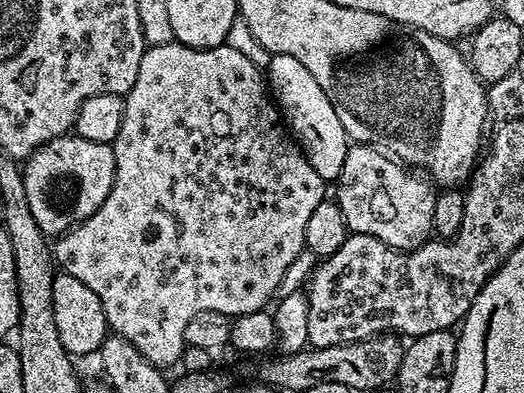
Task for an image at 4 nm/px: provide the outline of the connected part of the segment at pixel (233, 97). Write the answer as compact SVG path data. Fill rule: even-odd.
M179 43L145 48L142 63L138 63L138 79L124 97L122 127L118 127L118 135L112 140L111 146L116 174L110 195L106 195L102 207L94 211L90 219L73 225L67 233L55 238L54 261L63 272L74 275L74 279L82 279L82 283L86 283L86 287L98 295L108 328L115 336L134 343L134 347L138 347L138 351L142 351L150 363L167 367L183 358L186 327L194 315L202 311L222 311L229 315L258 313L267 306L264 304L268 300L271 302L277 296L276 288L283 283L288 268L299 259L300 253L305 252L306 223L310 223L314 207L326 199L326 182L320 178L318 171L314 171L314 167L310 167L306 155L286 128L280 110L270 96L261 66L250 63L242 51L234 51L234 47L227 43L213 49L195 49Z

